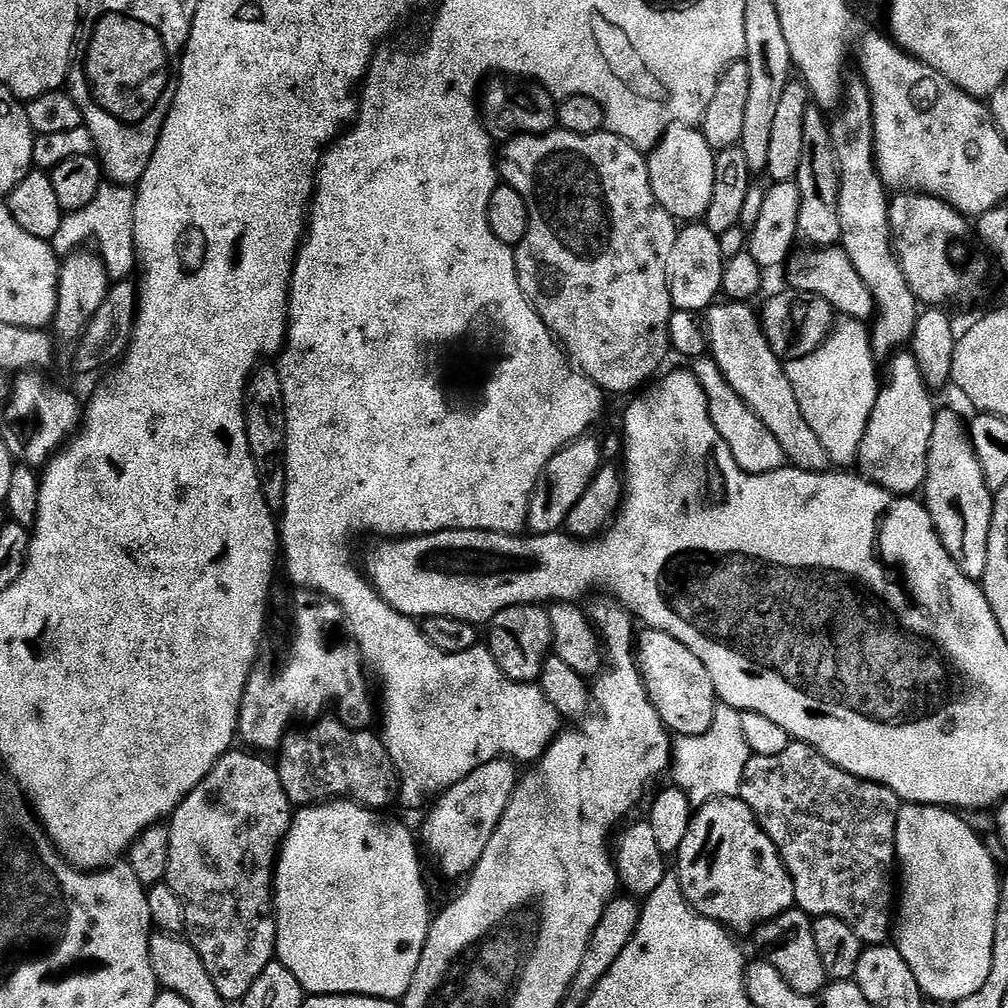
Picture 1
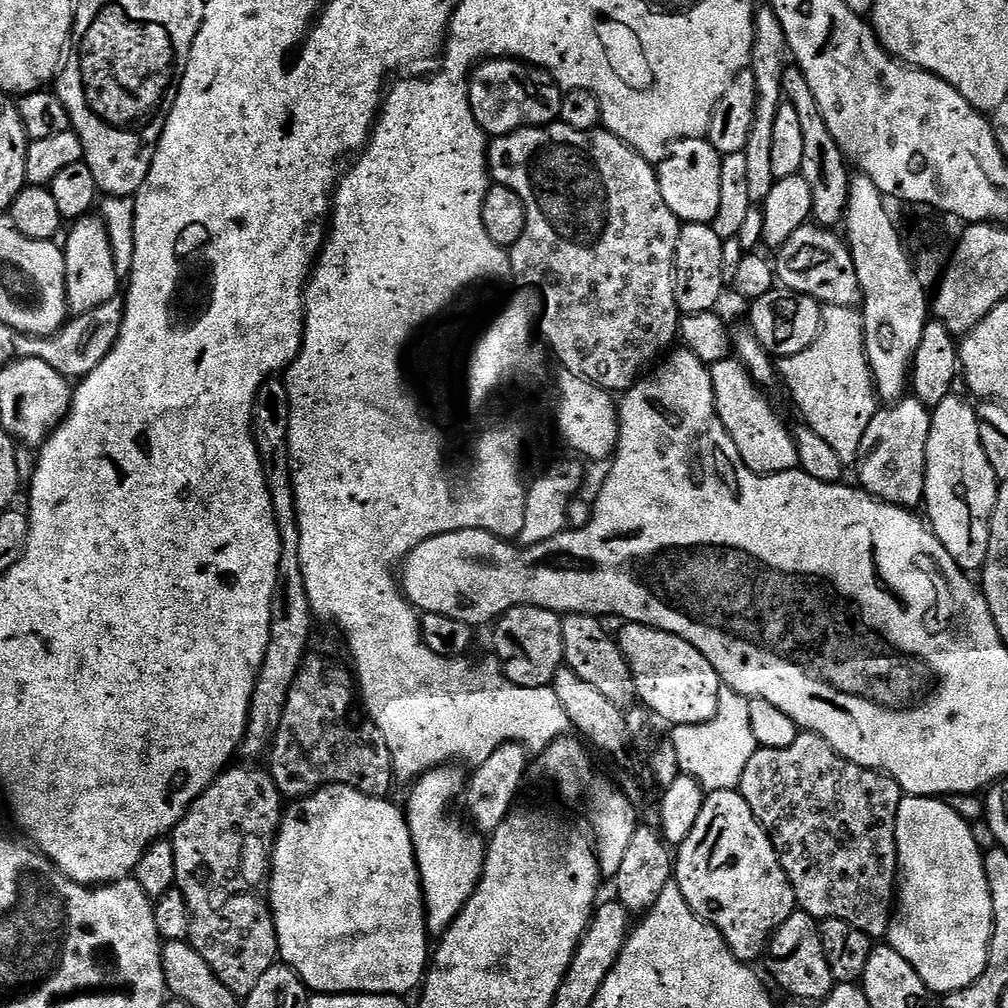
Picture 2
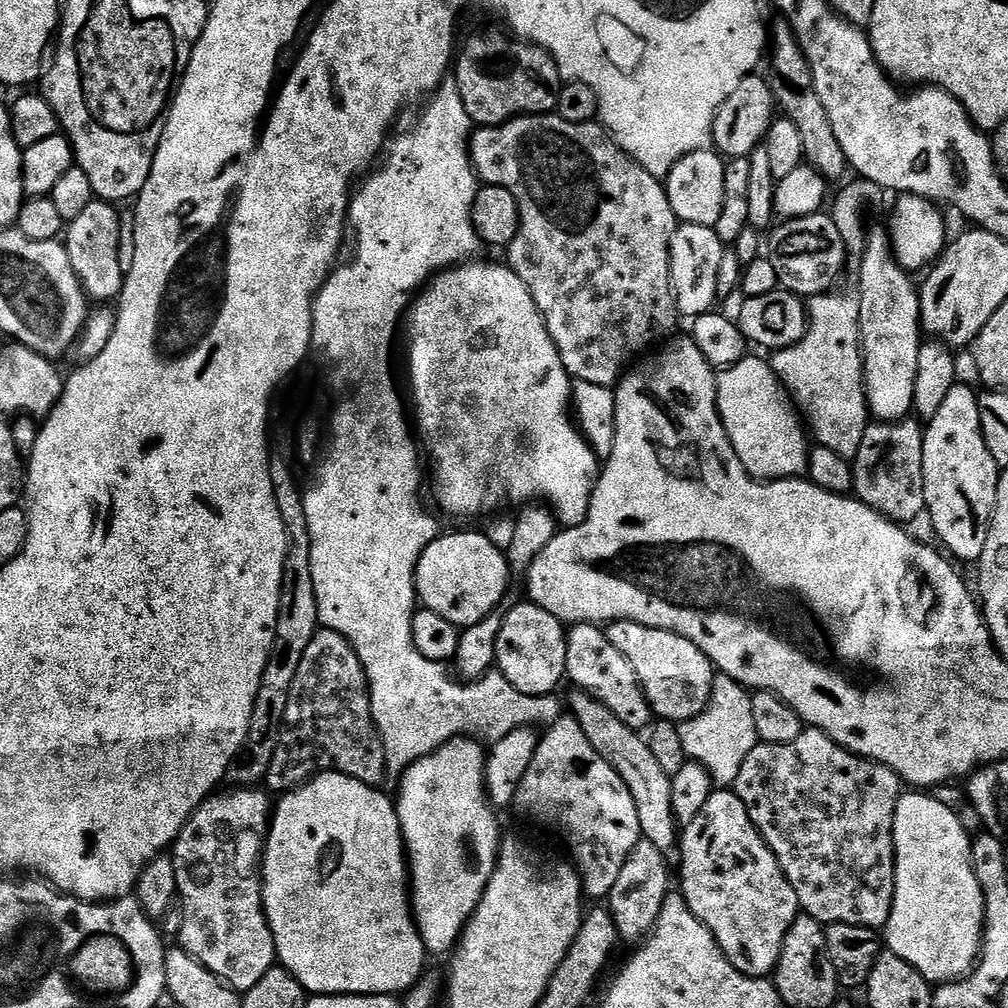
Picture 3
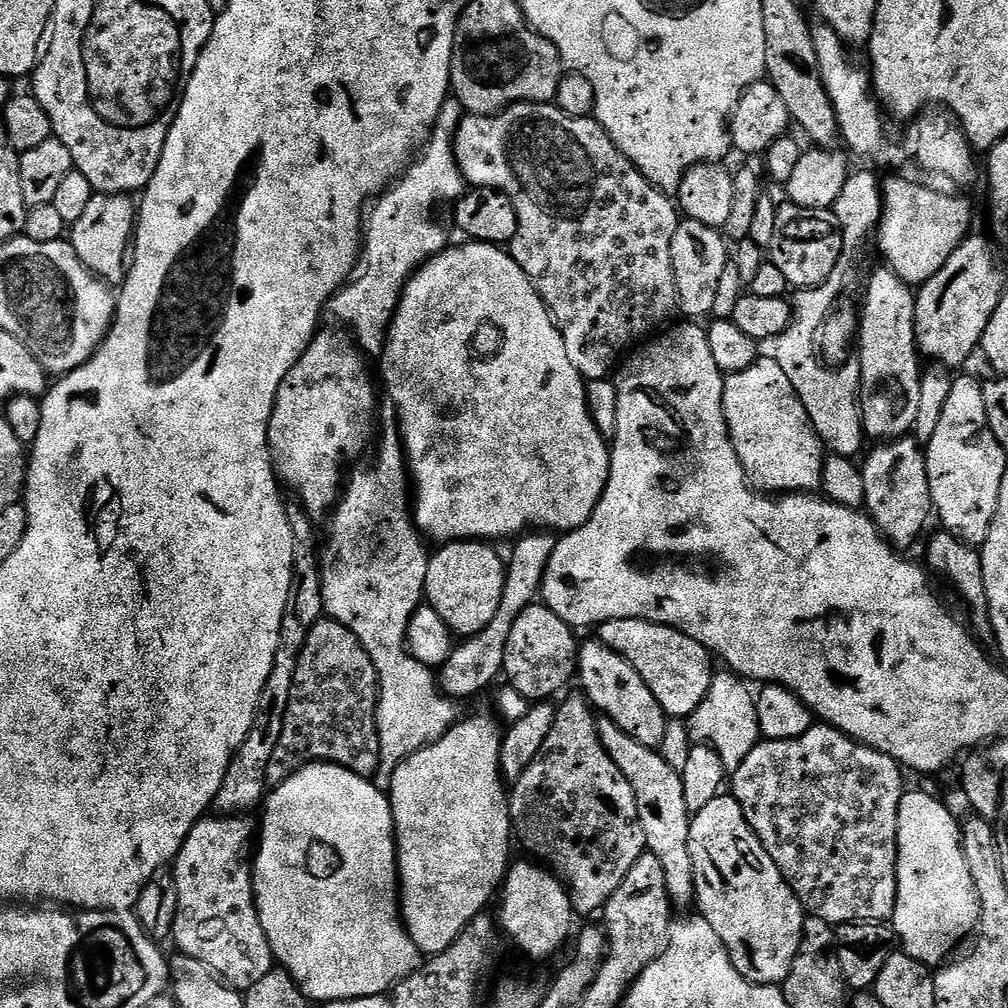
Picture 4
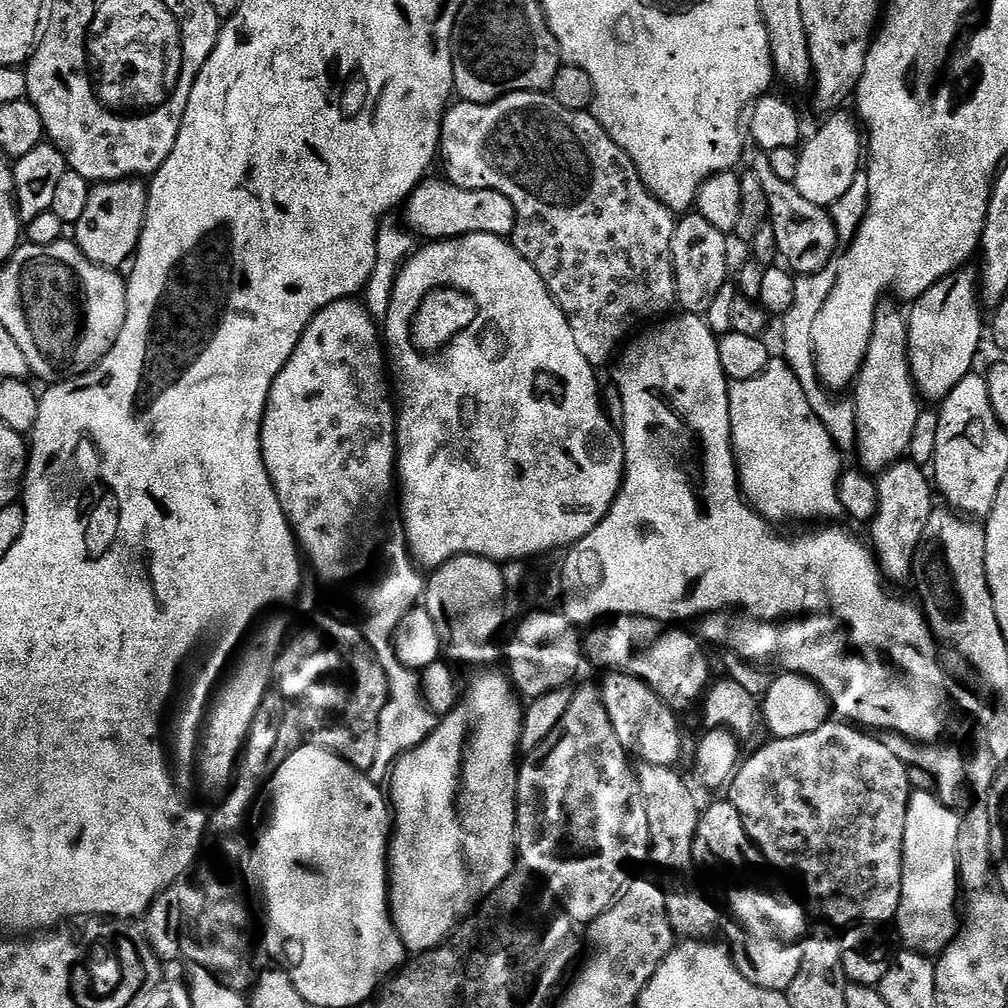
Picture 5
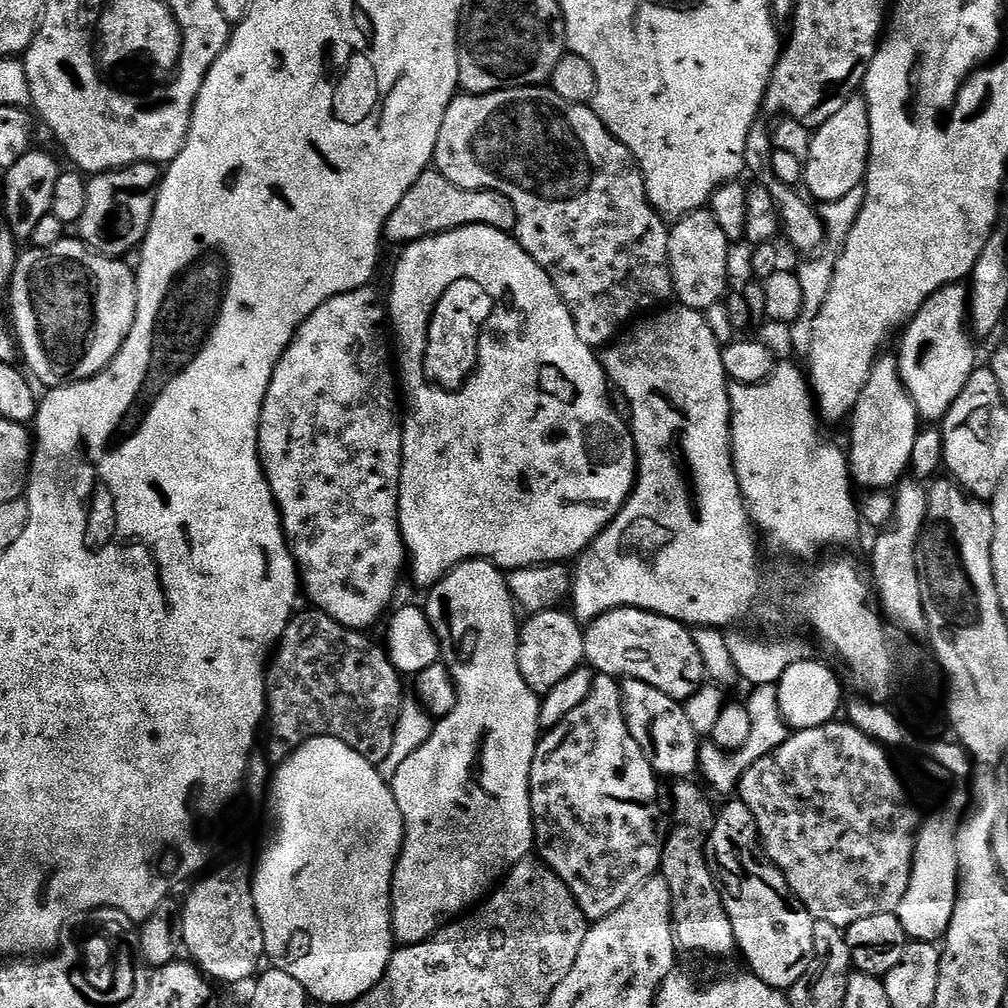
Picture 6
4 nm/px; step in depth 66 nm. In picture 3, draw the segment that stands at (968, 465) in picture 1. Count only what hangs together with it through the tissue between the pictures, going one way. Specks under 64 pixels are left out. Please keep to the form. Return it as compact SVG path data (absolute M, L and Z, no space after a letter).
M958 382L950 394L946 394L938 414L927 421L922 454L926 516L932 519L937 538L957 561L979 561L982 550L986 550L1001 471L1000 465L994 462L994 454L990 454L986 446L977 393L972 393L964 382Z

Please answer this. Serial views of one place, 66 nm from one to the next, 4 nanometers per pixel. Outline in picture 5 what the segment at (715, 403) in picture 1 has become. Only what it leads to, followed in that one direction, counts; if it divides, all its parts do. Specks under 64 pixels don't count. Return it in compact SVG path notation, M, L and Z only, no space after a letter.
M783 358L769 359L768 364L762 371L757 372L755 376L751 376L748 380L735 381L728 389L728 401L730 402L730 426L732 427L732 450L736 453L736 471L740 482L741 493L752 508L759 512L765 520L773 525L781 526L787 520L820 520L816 522L832 522L837 515L841 515L842 509L838 502L838 482L840 481L840 473L842 465L840 465L841 449L837 448L836 443L832 440L831 434L826 430L826 426L818 418L818 414L814 414L814 410L810 406L810 402L806 398L806 390L802 390L802 382L798 382L798 378L794 375L794 370L790 370L787 360Z

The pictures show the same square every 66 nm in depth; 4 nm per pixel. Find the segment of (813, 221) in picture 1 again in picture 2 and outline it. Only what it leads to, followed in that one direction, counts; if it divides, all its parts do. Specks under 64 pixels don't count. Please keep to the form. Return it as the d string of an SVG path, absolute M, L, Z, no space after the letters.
M788 66L783 73L784 100L790 106L794 106L794 111L797 112L802 125L803 153L800 175L812 191L811 219L817 225L832 230L843 221L844 211L848 208L850 164L844 151L838 146L838 142L834 142L834 134L826 130L826 122L822 122L822 110L818 110L818 102L814 102L814 94L800 69Z

